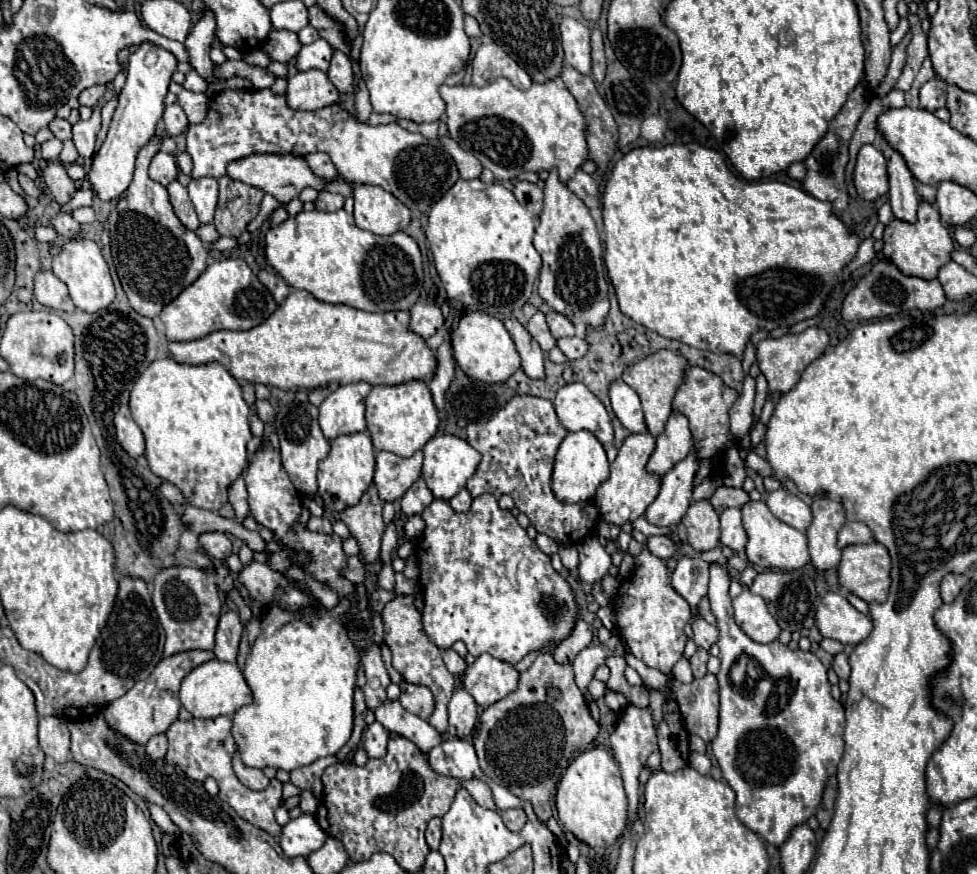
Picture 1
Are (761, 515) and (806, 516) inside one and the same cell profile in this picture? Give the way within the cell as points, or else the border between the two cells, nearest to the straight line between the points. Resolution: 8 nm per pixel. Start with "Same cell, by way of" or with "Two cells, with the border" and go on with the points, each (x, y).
Two cells, with the border (764, 498), (768, 509), (780, 521), (790, 525), (790, 527), (794, 527), (798, 531), (805, 532)

